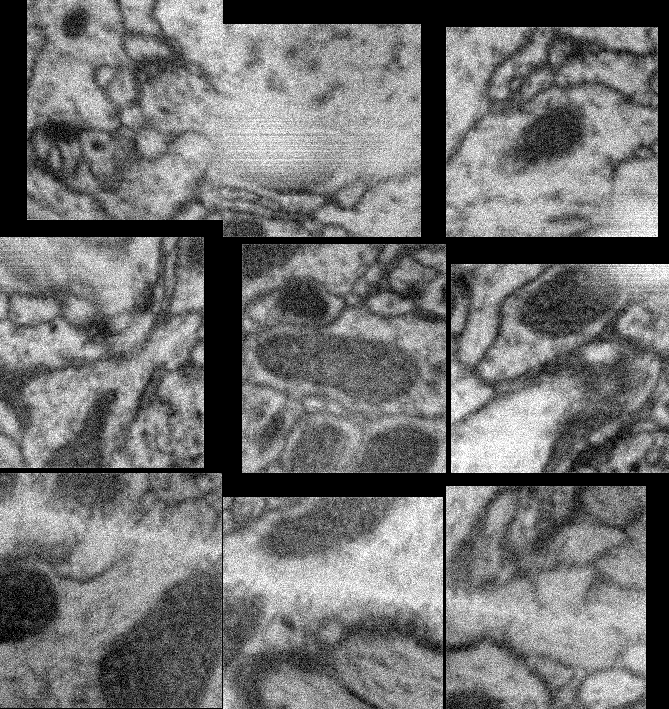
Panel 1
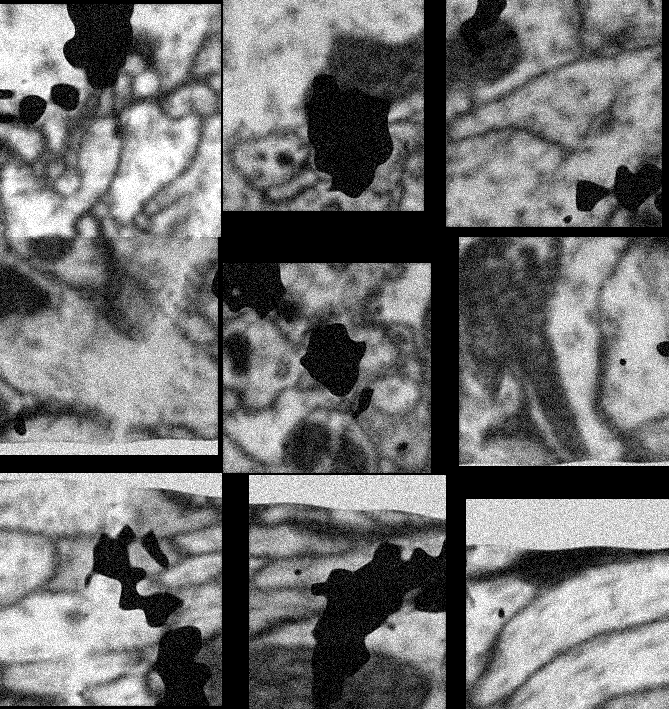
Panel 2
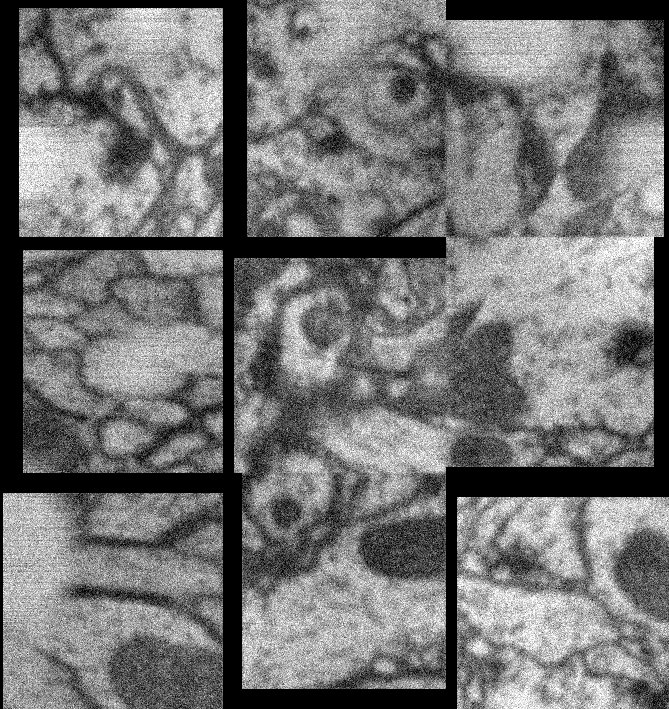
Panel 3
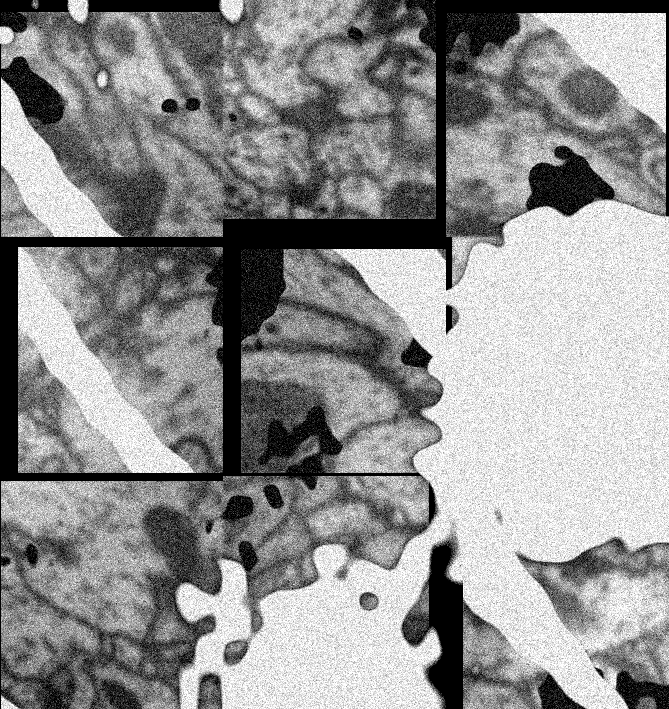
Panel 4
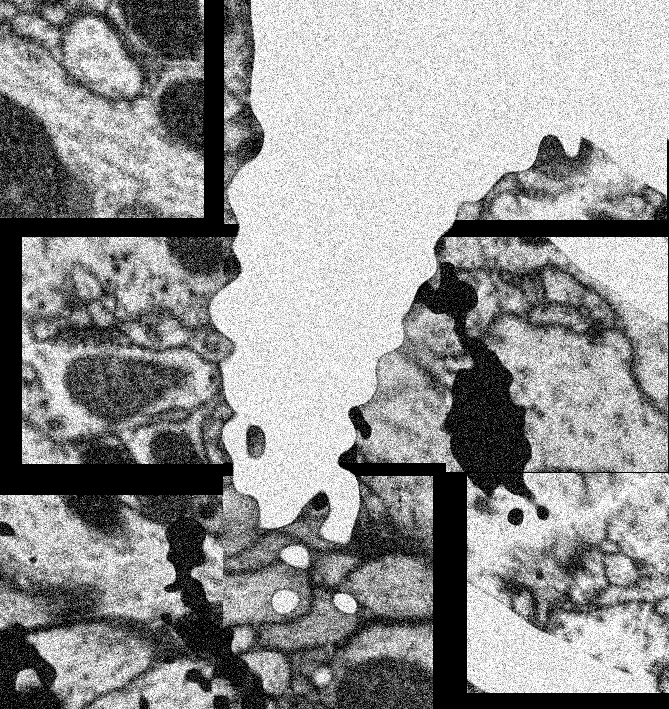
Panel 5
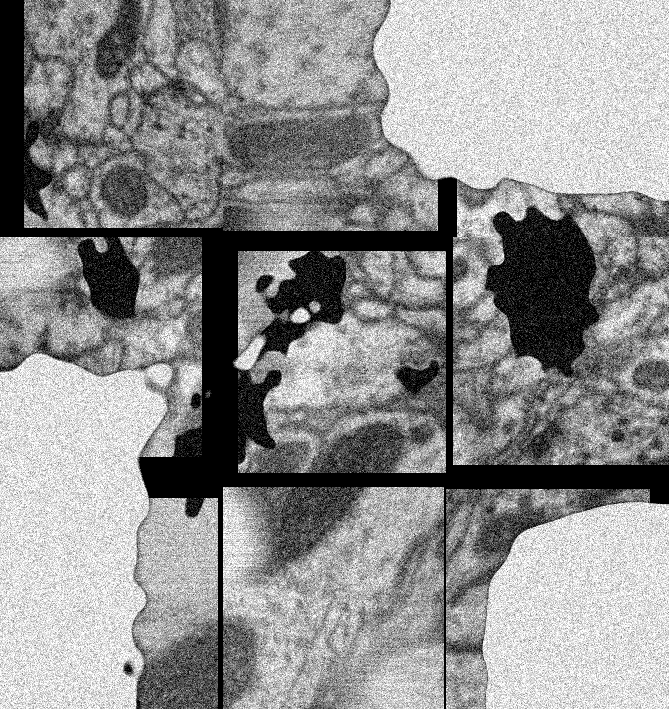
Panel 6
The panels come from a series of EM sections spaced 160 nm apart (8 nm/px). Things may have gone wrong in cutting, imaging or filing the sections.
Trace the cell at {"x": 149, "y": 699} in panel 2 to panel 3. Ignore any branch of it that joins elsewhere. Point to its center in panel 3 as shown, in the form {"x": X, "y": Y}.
{"x": 118, "y": 437}

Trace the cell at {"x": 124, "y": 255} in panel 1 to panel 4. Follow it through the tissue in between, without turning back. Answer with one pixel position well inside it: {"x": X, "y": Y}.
{"x": 344, "y": 68}

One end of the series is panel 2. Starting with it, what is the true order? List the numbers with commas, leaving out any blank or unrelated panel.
2, 3, 4, 5, 1, 6

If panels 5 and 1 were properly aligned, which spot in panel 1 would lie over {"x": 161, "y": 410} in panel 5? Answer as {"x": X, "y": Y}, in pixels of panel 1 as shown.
{"x": 322, "y": 396}

